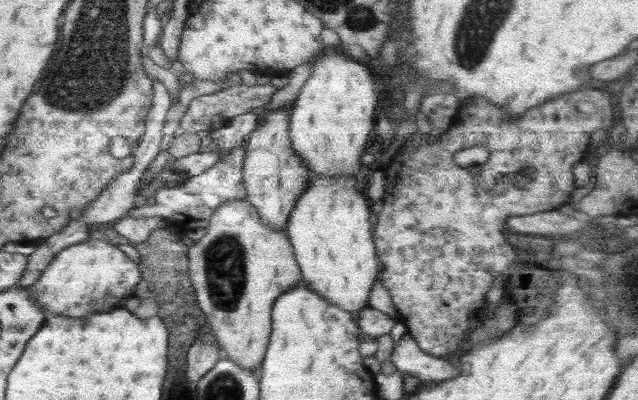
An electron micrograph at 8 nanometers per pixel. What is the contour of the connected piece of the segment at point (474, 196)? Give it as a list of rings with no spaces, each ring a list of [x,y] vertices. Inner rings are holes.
[[[596,85],[546,100],[514,120],[510,120],[502,109],[486,104],[484,100],[459,105],[456,120],[436,138],[436,142],[428,142],[432,141],[430,134],[414,132],[402,146],[392,147],[384,165],[384,206],[378,212],[373,227],[373,240],[381,266],[377,278],[403,316],[408,335],[416,341],[422,353],[436,357],[454,353],[460,342],[464,341],[470,329],[470,316],[484,306],[484,296],[494,284],[496,274],[492,272],[512,278],[512,302],[518,308],[518,324],[530,328],[550,316],[550,308],[556,302],[556,290],[560,288],[560,274],[540,266],[522,267],[512,246],[504,242],[502,228],[511,216],[555,212],[569,201],[577,188],[572,168],[586,158],[584,154],[592,132],[598,128],[604,129],[604,120],[606,130],[612,127],[613,107],[610,99]],[[473,146],[483,146],[489,150],[488,161],[473,166],[481,168],[478,174],[472,174],[454,162],[456,152]]]

